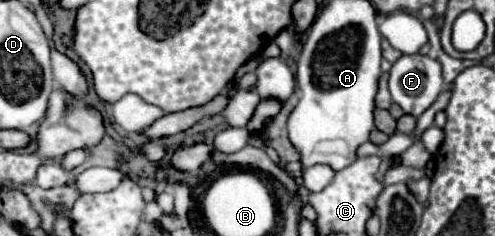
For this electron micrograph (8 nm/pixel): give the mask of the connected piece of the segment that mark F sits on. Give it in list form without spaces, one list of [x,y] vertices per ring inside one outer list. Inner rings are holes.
[[[402,55],[390,69],[390,95],[404,113],[418,117],[442,91],[442,65],[428,55]]]

